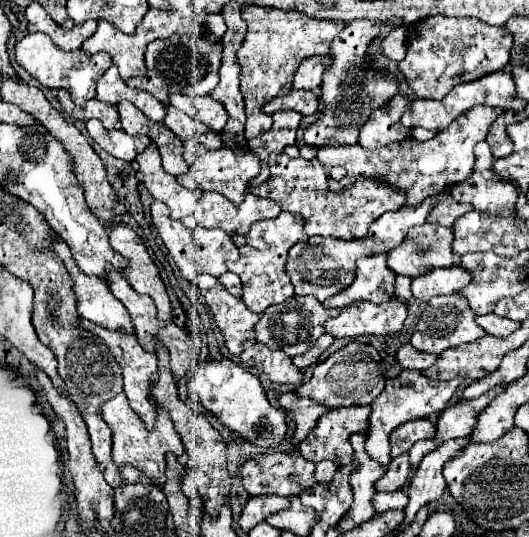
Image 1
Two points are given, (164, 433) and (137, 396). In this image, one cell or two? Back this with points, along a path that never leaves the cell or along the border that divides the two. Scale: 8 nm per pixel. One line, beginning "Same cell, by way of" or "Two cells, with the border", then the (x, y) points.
Two cells, with the border (123, 392), (128, 399), (130, 408), (142, 418), (149, 429), (155, 426), (155, 403)

